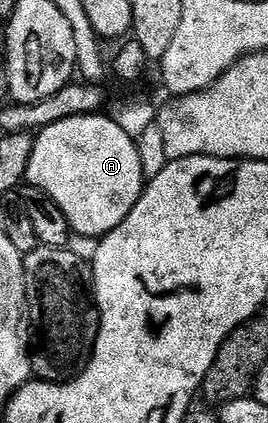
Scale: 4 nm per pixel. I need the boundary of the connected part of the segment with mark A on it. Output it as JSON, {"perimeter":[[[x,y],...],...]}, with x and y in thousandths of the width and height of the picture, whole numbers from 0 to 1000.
{"perimeter":[[[332,272],[325,277],[265,277],[231,281],[231,291],[201,291],[187,300],[146,307],[119,336],[119,364],[104,388],[101,435],[149,447],[246,508],[254,539],[287,560],[347,560],[369,565],[388,560],[515,480],[515,470],[537,456],[545,416],[534,404],[530,376],[519,374],[519,348],[511,326],[470,319],[455,300],[414,274]]]}

